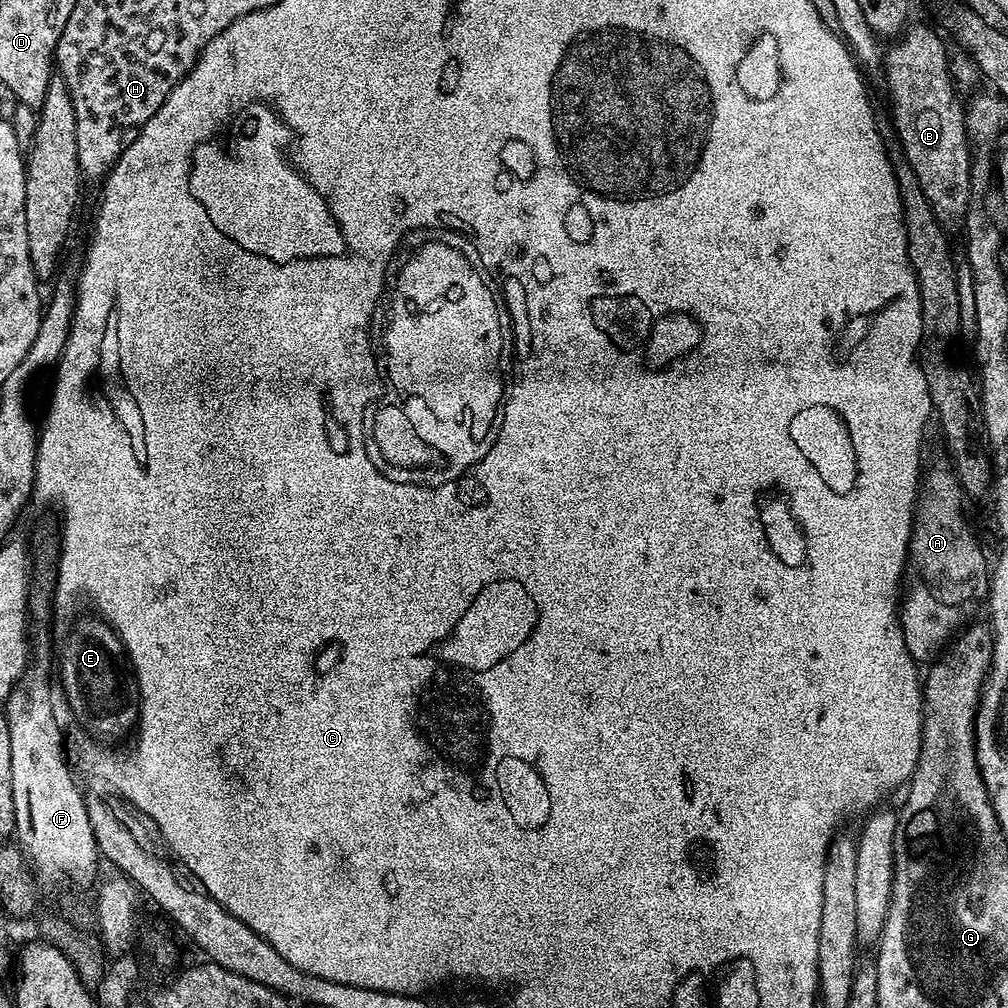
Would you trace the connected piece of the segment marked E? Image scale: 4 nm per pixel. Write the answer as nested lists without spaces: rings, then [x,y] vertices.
[[[103,618],[96,620],[80,620],[72,628],[72,633],[64,640],[64,649],[60,652],[60,684],[64,687],[64,696],[72,707],[77,718],[104,742],[114,742],[137,727],[140,717],[140,691],[136,685],[136,677],[128,662],[128,654],[120,635],[112,629],[112,625]]]

